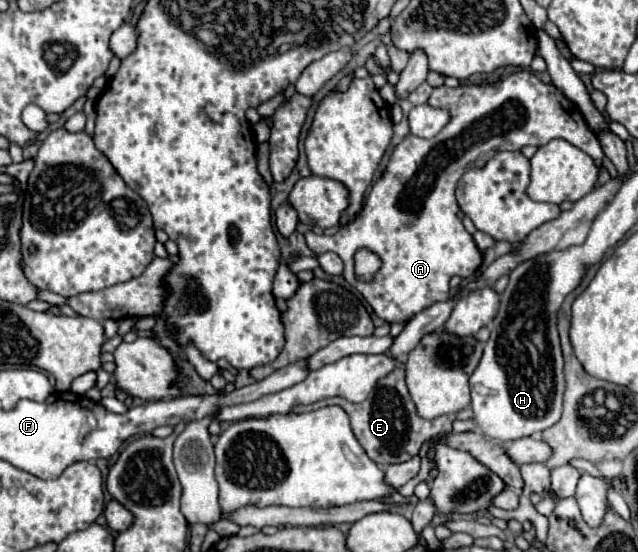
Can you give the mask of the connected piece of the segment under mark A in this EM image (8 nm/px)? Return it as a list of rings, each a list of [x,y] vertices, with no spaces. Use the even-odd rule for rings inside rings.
[[[520,70],[516,74],[510,74],[508,78],[496,82],[496,84],[484,84],[484,86],[438,86],[428,98],[428,106],[442,108],[450,114],[448,124],[434,136],[434,138],[418,138],[418,136],[404,136],[404,140],[392,150],[390,160],[380,176],[380,180],[374,182],[368,204],[364,204],[362,214],[352,222],[342,226],[334,236],[326,234],[314,234],[306,232],[308,248],[320,256],[322,252],[336,252],[344,262],[344,280],[352,284],[372,306],[376,316],[386,320],[388,324],[402,324],[414,314],[426,310],[434,302],[448,300],[450,298],[450,278],[472,278],[476,268],[482,262],[482,254],[476,248],[472,236],[464,230],[462,220],[458,218],[458,204],[454,198],[454,188],[460,176],[472,168],[484,166],[494,154],[498,152],[516,152],[524,146],[544,146],[554,138],[562,138],[570,142],[572,146],[586,152],[594,164],[600,168],[604,160],[602,146],[596,138],[596,134],[586,126],[584,116],[580,110],[576,110],[576,104],[570,102],[556,86],[542,82],[534,72]],[[358,248],[368,248],[376,252],[382,258],[382,268],[376,272],[372,282],[360,282],[354,276],[354,252]]]

